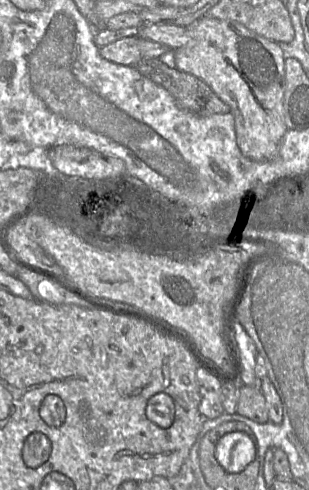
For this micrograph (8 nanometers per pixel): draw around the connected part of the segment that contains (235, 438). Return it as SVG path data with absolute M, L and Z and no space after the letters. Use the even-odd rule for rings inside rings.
M227 432L215 448L216 459L230 473L242 472L255 459L256 453L257 441L253 432Z

